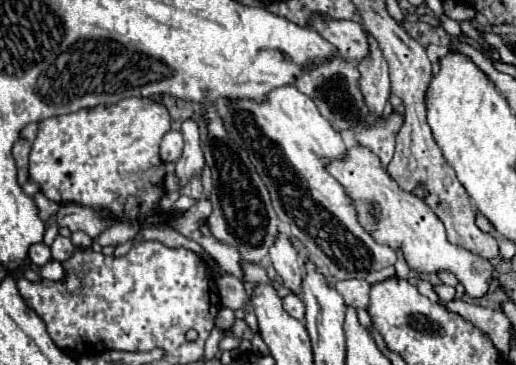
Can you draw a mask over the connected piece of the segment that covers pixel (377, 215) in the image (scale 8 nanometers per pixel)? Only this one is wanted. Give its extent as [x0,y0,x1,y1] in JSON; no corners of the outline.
[328,145,494,299]

